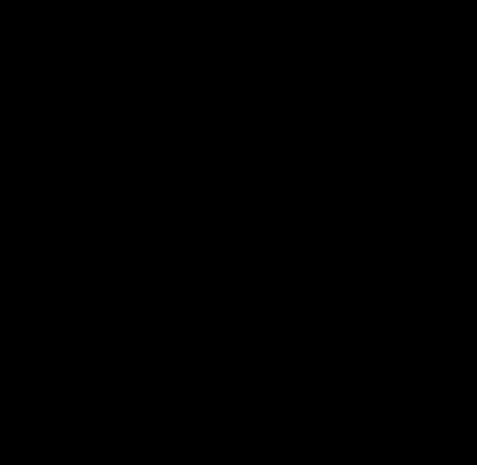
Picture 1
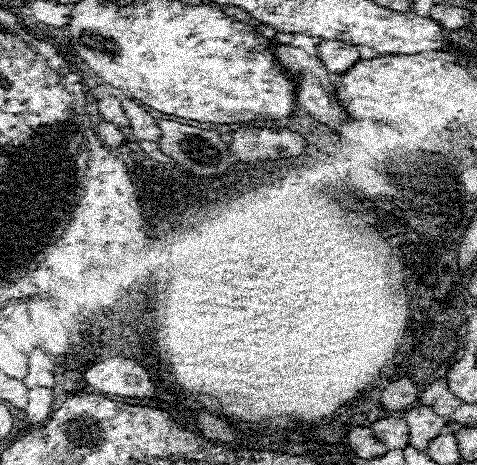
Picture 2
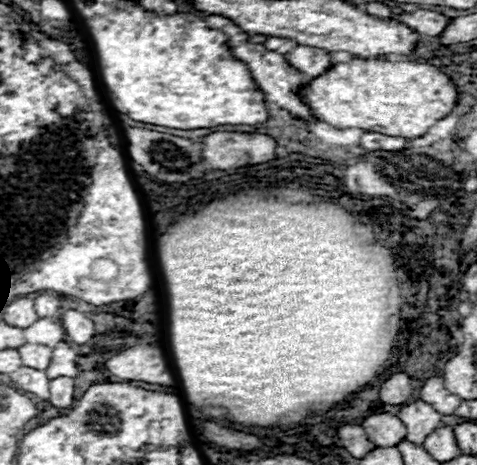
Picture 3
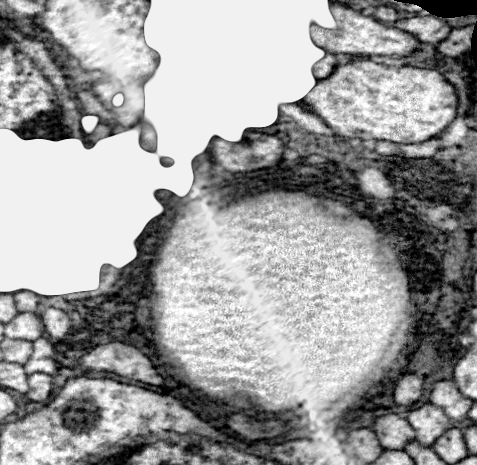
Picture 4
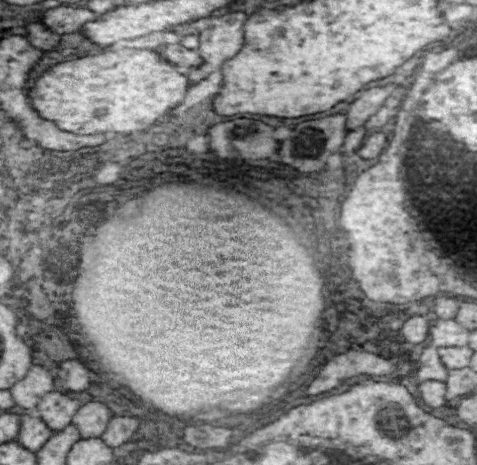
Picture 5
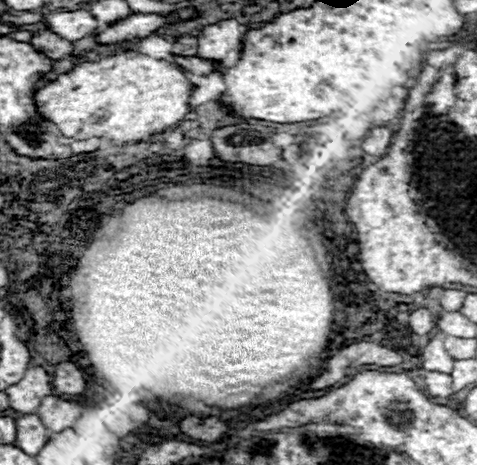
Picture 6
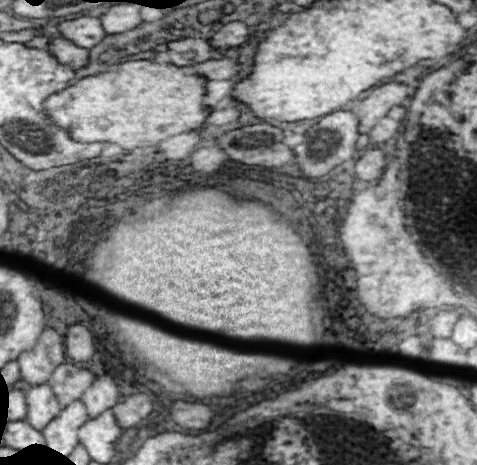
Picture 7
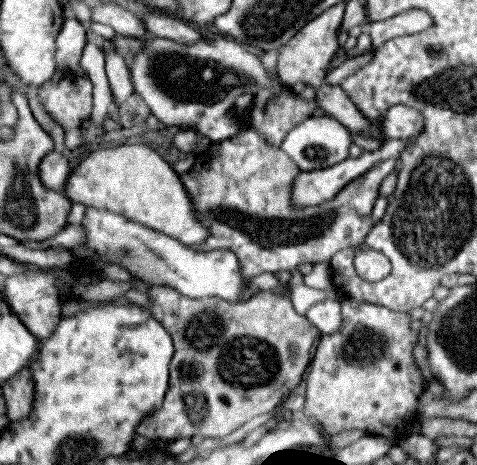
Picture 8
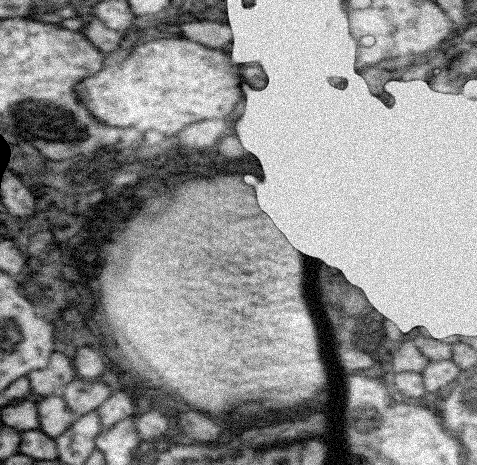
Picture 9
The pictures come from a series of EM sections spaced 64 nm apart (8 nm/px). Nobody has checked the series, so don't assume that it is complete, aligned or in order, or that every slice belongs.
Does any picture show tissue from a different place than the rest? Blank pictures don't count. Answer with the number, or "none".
8

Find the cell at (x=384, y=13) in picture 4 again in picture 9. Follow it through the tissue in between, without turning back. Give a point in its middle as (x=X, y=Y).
(x=150, y=0)

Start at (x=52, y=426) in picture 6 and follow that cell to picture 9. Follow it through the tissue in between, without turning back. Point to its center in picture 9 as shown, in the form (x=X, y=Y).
(x=81, y=398)

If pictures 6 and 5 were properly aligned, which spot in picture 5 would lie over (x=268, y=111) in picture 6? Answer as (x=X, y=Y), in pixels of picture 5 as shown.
(x=273, y=104)

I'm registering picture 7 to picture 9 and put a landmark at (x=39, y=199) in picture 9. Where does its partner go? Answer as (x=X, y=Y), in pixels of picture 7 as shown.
(x=20, y=218)

